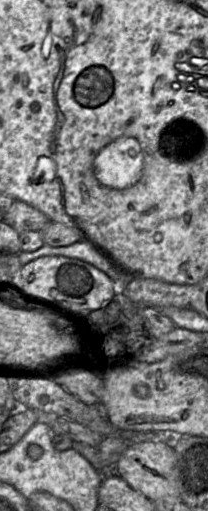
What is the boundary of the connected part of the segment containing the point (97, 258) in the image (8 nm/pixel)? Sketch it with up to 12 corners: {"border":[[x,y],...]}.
{"border":[[85,240],[20,251],[22,266],[42,256],[77,258],[95,266],[124,293],[131,277]]}

